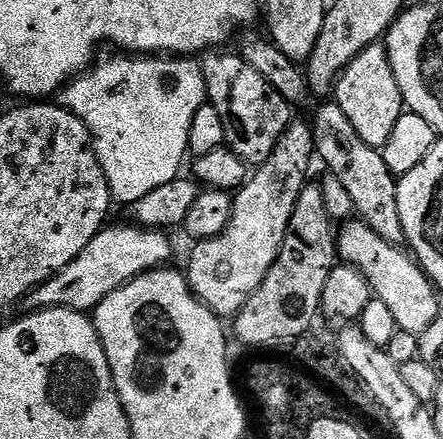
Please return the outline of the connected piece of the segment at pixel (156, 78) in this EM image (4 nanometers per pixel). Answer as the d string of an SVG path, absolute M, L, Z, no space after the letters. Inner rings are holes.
M187 56L127 57L131 58L111 58L100 66L92 65L86 72L72 77L66 83L61 99L62 105L76 114L85 128L89 128L95 155L109 184L112 203L119 205L120 202L123 208L130 207L132 202L153 189L180 177L183 154L188 153L189 128L193 124L193 116L197 108L207 102L207 89L198 61Z

